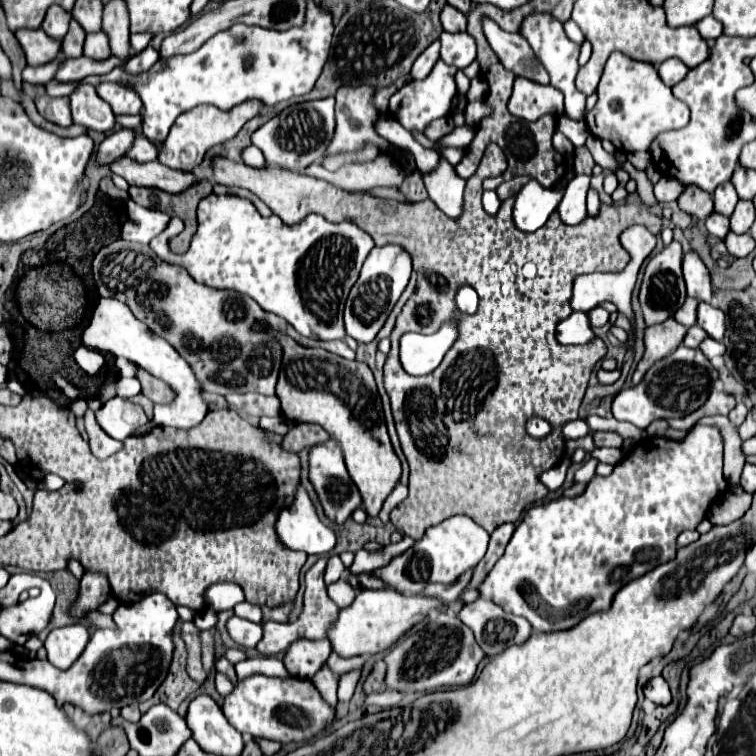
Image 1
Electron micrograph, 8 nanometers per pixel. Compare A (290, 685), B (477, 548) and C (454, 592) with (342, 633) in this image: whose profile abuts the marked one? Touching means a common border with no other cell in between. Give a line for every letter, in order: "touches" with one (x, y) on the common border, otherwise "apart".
A: apart
B: touches (403, 594)
C: touches (436, 597)

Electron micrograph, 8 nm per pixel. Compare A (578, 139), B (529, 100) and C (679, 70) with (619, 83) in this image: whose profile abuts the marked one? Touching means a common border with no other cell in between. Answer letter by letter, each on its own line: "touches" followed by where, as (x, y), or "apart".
A: touches (587, 126)
B: apart
C: touches (661, 79)

